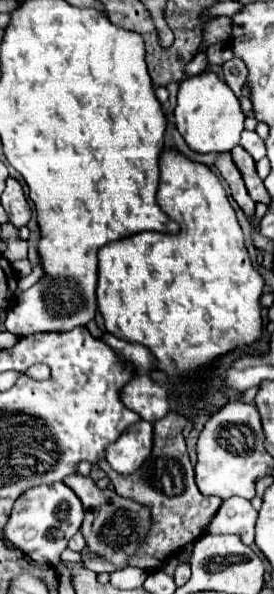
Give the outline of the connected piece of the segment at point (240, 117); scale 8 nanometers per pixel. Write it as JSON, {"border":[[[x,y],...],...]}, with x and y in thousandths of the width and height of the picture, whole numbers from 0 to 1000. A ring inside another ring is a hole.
{"border":[[[770,120],[661,136],[646,180],[631,190],[646,221],[661,224],[690,251],[712,258],[814,258],[872,244],[894,194],[836,143]]]}

